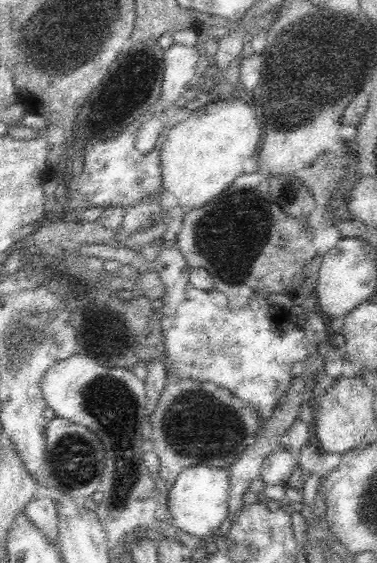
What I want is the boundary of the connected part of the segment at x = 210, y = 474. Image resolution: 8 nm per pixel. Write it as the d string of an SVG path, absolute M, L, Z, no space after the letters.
M193 465L183 469L175 479L169 492L164 493L168 505L169 527L178 527L194 537L208 537L218 530L220 524L228 517L228 490L230 485L228 468L220 469L207 465Z

